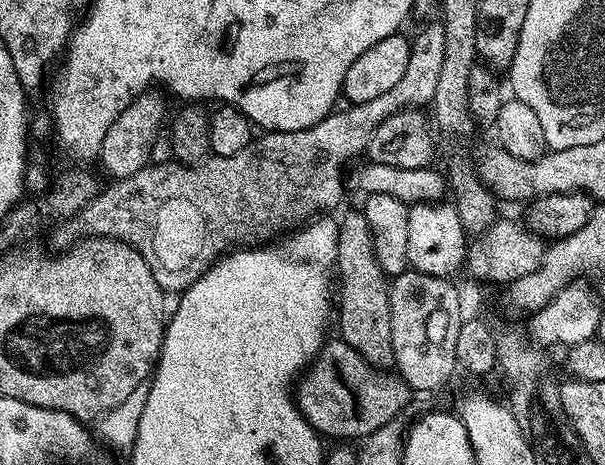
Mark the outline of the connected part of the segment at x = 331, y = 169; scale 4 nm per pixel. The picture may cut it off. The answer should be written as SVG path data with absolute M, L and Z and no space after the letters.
M431 24L428 30L420 32L416 38L410 39L411 51L409 52L409 68L405 68L405 76L401 76L401 81L394 88L389 88L389 92L377 96L377 100L367 100L365 104L357 104L356 106L348 105L347 110L342 108L336 109L318 122L315 126L310 126L304 130L284 130L282 132L267 132L262 136L256 137L241 152L237 152L237 156L208 156L202 162L194 164L184 164L177 161L169 161L165 164L149 164L145 168L141 168L141 172L133 172L133 176L121 178L112 181L111 186L104 185L95 199L85 208L81 208L81 212L77 212L77 216L67 219L58 227L59 235L56 236L55 242L59 248L67 248L72 244L84 238L116 238L122 242L128 242L134 250L141 252L141 256L145 256L145 264L149 264L149 268L153 272L153 280L157 280L157 284L168 295L178 296L184 290L196 282L210 266L214 266L224 254L228 253L232 248L242 247L244 244L263 244L268 240L274 239L282 226L298 227L300 224L306 223L308 220L314 219L316 216L322 215L324 212L331 212L331 209L338 204L343 198L343 186L345 190L345 170L343 174L343 166L350 167L352 165L351 158L358 159L360 155L366 151L371 137L379 125L385 120L389 120L389 116L393 116L398 110L406 110L408 108L427 108L435 101L435 93L437 92L437 84L441 77L441 68L445 68L445 28L441 24Z

